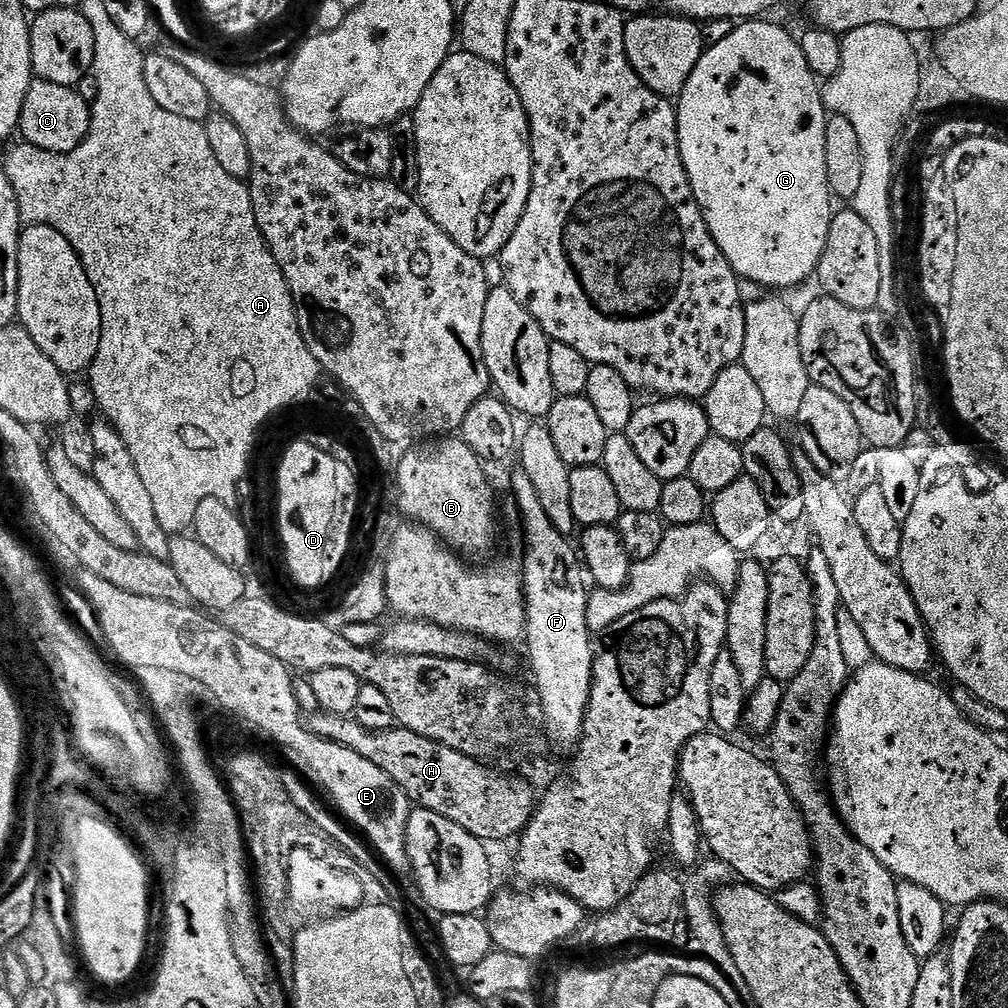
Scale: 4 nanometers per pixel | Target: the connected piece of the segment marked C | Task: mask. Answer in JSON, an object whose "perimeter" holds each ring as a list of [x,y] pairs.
{"perimeter":[[[33,79],[30,90],[26,90],[26,102],[22,102],[18,132],[23,143],[33,144],[47,152],[69,152],[77,148],[90,130],[92,109],[89,101],[84,101],[76,92],[78,91],[75,87]]]}

